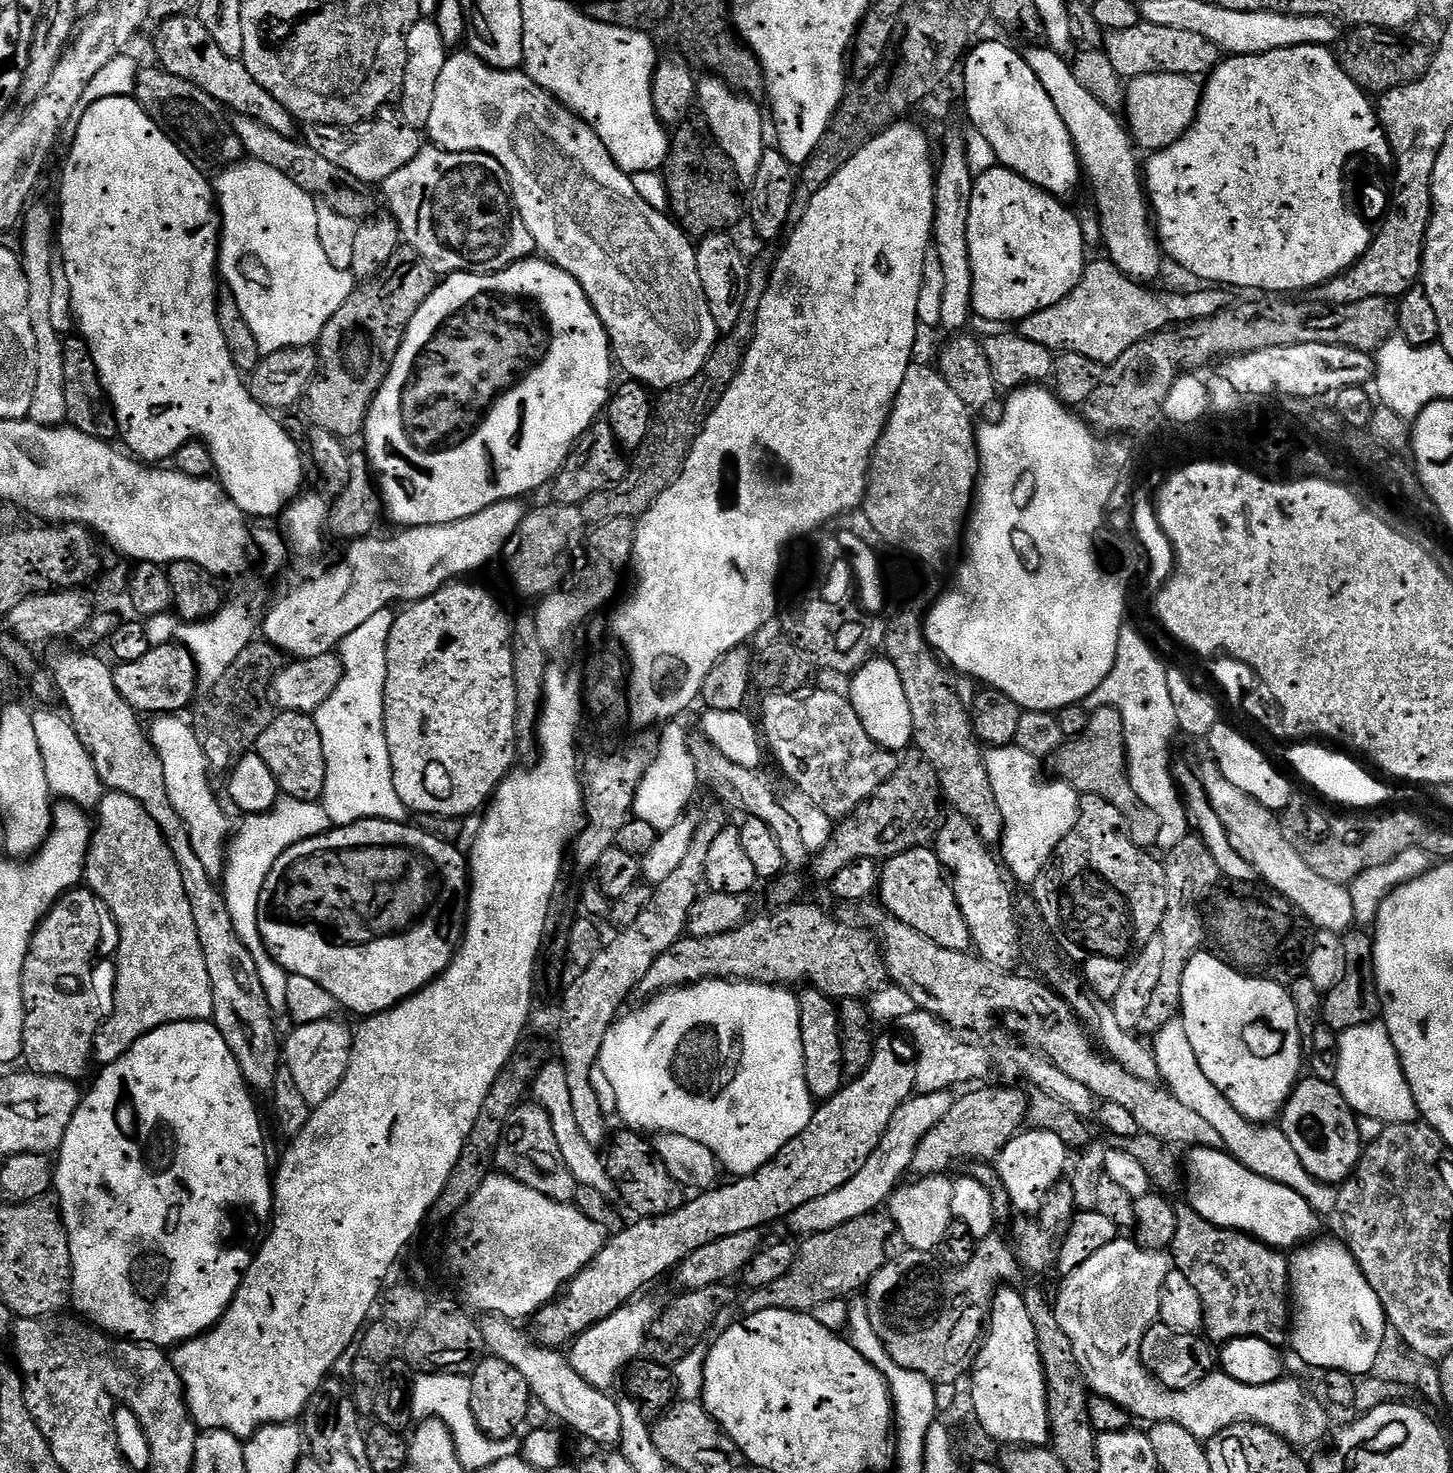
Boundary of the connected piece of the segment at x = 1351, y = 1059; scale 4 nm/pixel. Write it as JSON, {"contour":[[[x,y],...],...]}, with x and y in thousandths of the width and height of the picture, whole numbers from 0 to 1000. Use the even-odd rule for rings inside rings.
{"contour":[[[945,694],[932,697],[932,699],[922,701],[922,720],[921,721],[921,732],[919,738],[926,745],[934,758],[948,759],[953,764],[975,762],[977,754],[973,748],[973,743],[970,740],[970,735],[968,735],[968,729],[964,723],[962,716],[959,713],[959,707],[955,701],[955,697],[951,694]]]}

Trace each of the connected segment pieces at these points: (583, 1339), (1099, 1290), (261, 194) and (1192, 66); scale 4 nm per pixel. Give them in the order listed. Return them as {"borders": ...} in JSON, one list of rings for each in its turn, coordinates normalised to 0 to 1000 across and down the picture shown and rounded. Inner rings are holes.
{"borders":[[[[440,881],[437,884],[430,885],[425,891],[420,892],[420,895],[412,897],[407,902],[404,902],[400,907],[396,908],[393,913],[393,926],[406,941],[421,944],[424,940],[424,936],[426,934],[427,936],[430,929],[436,925],[441,923],[445,915],[446,902],[451,897],[453,893],[453,888],[443,882]]],[[[769,840],[764,843],[764,846],[758,846],[758,849],[753,851],[753,854],[745,857],[742,862],[732,867],[732,872],[730,873],[730,878],[725,880],[727,894],[731,903],[736,908],[736,914],[739,914],[739,922],[742,922],[742,927],[745,927],[745,933],[749,943],[755,948],[764,949],[764,952],[769,952],[769,955],[776,958],[777,962],[782,963],[783,961],[793,967],[808,965],[816,971],[819,971],[819,974],[822,974],[827,979],[833,978],[842,969],[850,967],[868,967],[893,984],[904,982],[914,972],[915,957],[911,952],[908,954],[892,937],[883,936],[874,940],[860,941],[843,933],[835,933],[827,936],[827,938],[825,938],[821,942],[809,945],[790,933],[787,925],[785,924],[786,908],[789,903],[791,903],[791,900],[798,895],[800,873],[807,862],[807,854],[803,849],[787,847],[779,840]]],[[[169,107],[164,111],[158,111],[151,117],[151,119],[147,122],[147,130],[149,138],[151,145],[151,170],[150,172],[150,185],[153,192],[160,198],[161,202],[164,202],[164,210],[167,210],[167,216],[169,216],[169,221],[175,224],[175,229],[178,229],[178,235],[180,240],[193,239],[198,236],[211,236],[217,234],[220,232],[222,224],[230,213],[233,213],[233,208],[241,202],[241,200],[245,195],[246,191],[242,184],[236,185],[233,181],[228,180],[227,175],[224,175],[222,170],[222,164],[219,164],[219,145],[217,145],[218,136],[208,126],[202,126],[197,118],[189,115],[189,113],[183,113],[180,110],[173,107]]],[[[789,15],[778,18],[778,20],[767,20],[762,22],[758,35],[764,39],[767,48],[769,48],[769,50],[774,53],[789,50],[813,50],[821,53],[829,53],[836,48],[841,40],[840,33],[836,31],[833,26],[827,26],[827,23],[819,23],[819,20],[808,20],[805,18],[794,18]]]]}

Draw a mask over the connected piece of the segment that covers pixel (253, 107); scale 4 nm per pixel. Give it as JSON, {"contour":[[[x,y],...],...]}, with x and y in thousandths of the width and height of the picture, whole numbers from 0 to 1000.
{"contour":[[[125,10],[117,11],[115,14],[109,14],[107,22],[107,38],[109,45],[114,46],[117,50],[123,53],[128,53],[128,56],[134,56],[142,64],[145,64],[151,71],[154,71],[158,77],[162,79],[171,79],[180,86],[186,86],[186,88],[191,88],[191,91],[199,94],[204,92],[204,79],[200,78],[193,70],[175,56],[175,50],[169,48],[167,40],[162,41],[153,34],[150,34],[150,29],[145,26],[145,20],[139,18],[139,15],[134,10]]]}

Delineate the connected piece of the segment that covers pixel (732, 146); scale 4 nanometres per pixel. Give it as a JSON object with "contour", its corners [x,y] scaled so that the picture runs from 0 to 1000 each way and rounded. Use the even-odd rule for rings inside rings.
{"contour":[[[485,50],[481,52],[479,58],[479,64],[480,66],[480,73],[483,75],[483,81],[489,86],[490,93],[494,96],[494,99],[502,107],[505,115],[508,118],[510,126],[516,126],[522,121],[522,110],[524,110],[524,105],[527,100],[526,96],[526,84],[527,87],[527,79],[523,77],[523,73],[520,67],[517,65],[511,65],[509,62],[506,62],[504,60],[498,54],[492,50]]]}

